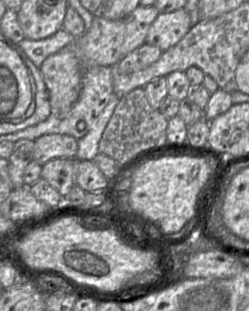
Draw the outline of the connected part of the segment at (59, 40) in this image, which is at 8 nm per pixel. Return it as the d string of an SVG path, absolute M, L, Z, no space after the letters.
M62 28L54 35L45 39L29 40L24 38L18 45L30 61L39 69L48 56L57 53L65 46L71 44L75 39Z

